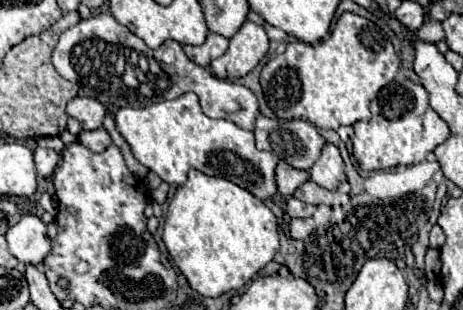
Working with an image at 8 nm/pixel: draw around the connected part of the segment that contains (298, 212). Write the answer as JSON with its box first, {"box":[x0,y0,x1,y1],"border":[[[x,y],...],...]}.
{"box":[286,196,316,218],"border":[[[290,196],[290,198],[288,198],[286,214],[288,214],[290,218],[310,218],[314,212],[316,212],[316,206],[306,204],[306,202],[302,202],[302,200],[294,198],[294,196]]]}

